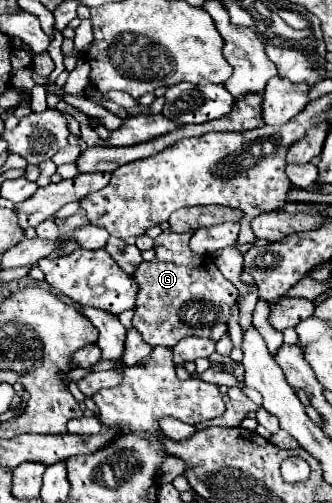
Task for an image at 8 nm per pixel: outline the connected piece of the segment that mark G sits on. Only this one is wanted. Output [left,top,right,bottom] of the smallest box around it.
[132,231,238,347]

